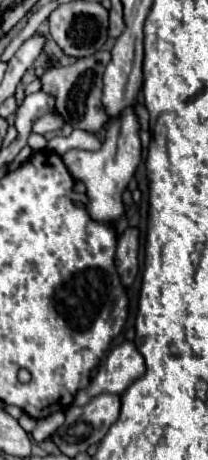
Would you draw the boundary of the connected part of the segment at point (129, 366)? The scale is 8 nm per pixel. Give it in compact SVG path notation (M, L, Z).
M125 341L109 353L105 361L105 373L97 371L91 385L78 391L73 404L82 407L99 393L121 395L131 385L131 381L143 377L145 371L147 371L145 361L137 351L135 343Z

